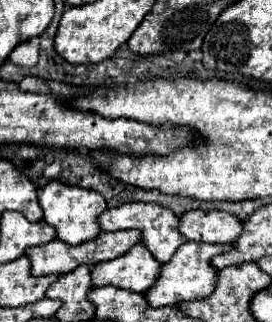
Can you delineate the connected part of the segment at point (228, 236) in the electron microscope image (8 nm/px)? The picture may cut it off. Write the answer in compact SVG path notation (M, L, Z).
M192 209L180 217L178 231L190 241L234 243L242 231L242 221L226 211Z

